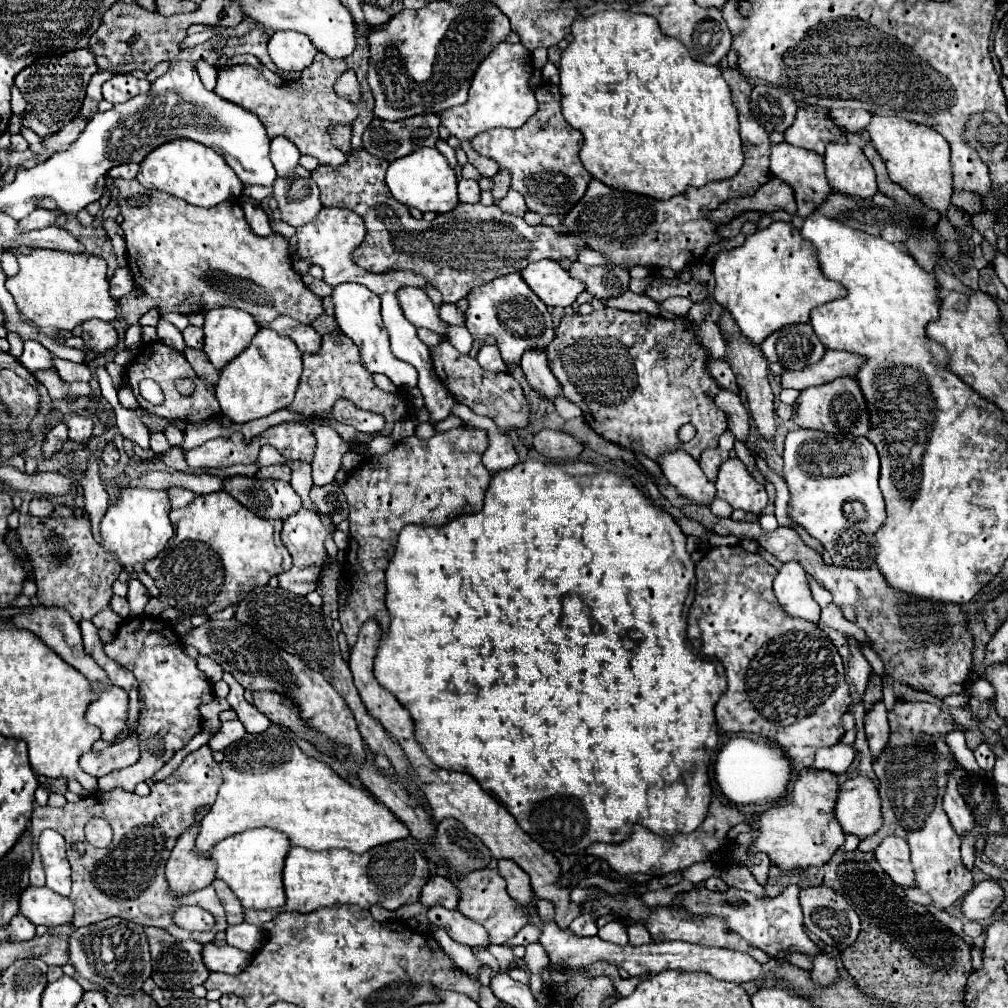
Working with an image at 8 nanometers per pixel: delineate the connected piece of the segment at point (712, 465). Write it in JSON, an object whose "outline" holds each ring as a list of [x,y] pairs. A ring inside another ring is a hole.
{"outline":[[[718,447],[716,449],[706,449],[700,457],[700,467],[712,483],[716,481],[716,475],[718,475],[718,469],[720,469],[722,461],[724,461],[724,457],[722,457],[722,451]]]}

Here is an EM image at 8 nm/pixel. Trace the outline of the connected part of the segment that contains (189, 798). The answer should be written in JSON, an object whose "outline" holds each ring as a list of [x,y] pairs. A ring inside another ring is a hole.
{"outline":[[[204,745],[198,751],[188,753],[184,757],[184,761],[180,763],[180,767],[168,779],[164,779],[160,783],[154,783],[148,797],[138,797],[136,793],[126,793],[122,789],[114,789],[110,793],[104,793],[104,791],[92,793],[90,797],[80,799],[78,803],[66,803],[60,809],[54,809],[54,807],[36,807],[34,813],[32,813],[32,847],[34,848],[34,859],[32,859],[32,865],[30,865],[30,885],[36,885],[36,887],[42,887],[44,885],[44,867],[42,867],[40,855],[36,851],[37,839],[44,829],[54,829],[66,841],[66,855],[68,855],[68,861],[70,861],[70,867],[72,867],[74,889],[76,889],[76,885],[80,889],[78,893],[72,893],[72,901],[80,905],[80,915],[84,915],[84,925],[92,925],[92,923],[98,923],[98,921],[104,921],[104,919],[110,919],[110,917],[120,917],[120,919],[138,923],[142,927],[168,929],[170,935],[176,937],[176,939],[180,939],[180,941],[182,939],[194,939],[194,941],[198,941],[202,945],[204,943],[212,943],[214,941],[214,935],[218,931],[226,931],[226,927],[228,927],[226,915],[224,915],[224,907],[222,907],[220,899],[216,897],[214,887],[208,885],[208,887],[204,887],[200,891],[194,891],[194,893],[176,897],[174,899],[176,905],[172,907],[172,905],[168,905],[168,887],[166,887],[166,881],[162,877],[162,869],[164,869],[164,863],[166,863],[166,855],[170,855],[172,847],[176,845],[176,839],[188,829],[188,825],[194,823],[196,809],[200,805],[212,805],[214,803],[214,797],[218,795],[218,787],[220,785],[222,785],[222,769],[220,769],[220,763],[214,761],[212,749],[208,745]],[[90,817],[104,817],[110,823],[110,827],[114,831],[116,845],[110,845],[106,849],[96,849],[94,845],[90,845],[86,841],[86,837],[84,837],[84,825],[90,821]],[[182,905],[198,905],[198,907],[206,909],[208,913],[214,915],[216,925],[208,933],[198,933],[198,931],[188,933],[186,929],[176,927],[172,923],[172,915]]]}

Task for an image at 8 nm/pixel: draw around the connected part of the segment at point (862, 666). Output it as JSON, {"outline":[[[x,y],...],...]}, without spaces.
{"outline":[[[850,639],[848,641],[848,647],[850,647],[850,661],[848,661],[848,677],[856,689],[856,695],[862,697],[864,695],[864,689],[866,689],[866,683],[868,683],[868,677],[872,673],[872,667],[870,663],[866,661],[866,657],[862,655],[862,651],[854,645],[854,641]]]}

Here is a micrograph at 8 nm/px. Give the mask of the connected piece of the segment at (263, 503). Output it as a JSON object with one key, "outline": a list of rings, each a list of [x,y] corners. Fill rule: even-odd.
{"outline":[[[234,475],[224,481],[224,491],[262,519],[288,519],[302,507],[292,485],[282,479],[256,479]]]}

